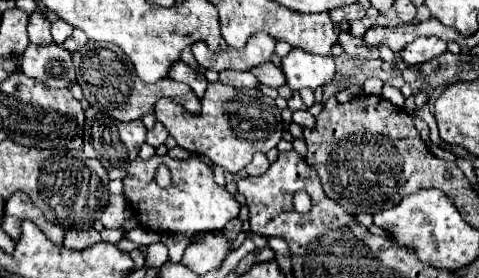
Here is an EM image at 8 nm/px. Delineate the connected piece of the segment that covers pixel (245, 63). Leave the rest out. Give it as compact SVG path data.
M256 32L254 36L248 38L244 48L232 48L226 44L220 44L220 48L216 52L212 52L202 40L192 44L192 54L196 58L196 62L202 68L208 70L248 70L252 66L258 66L262 62L268 62L272 52L274 52L274 38L264 34L264 32Z

